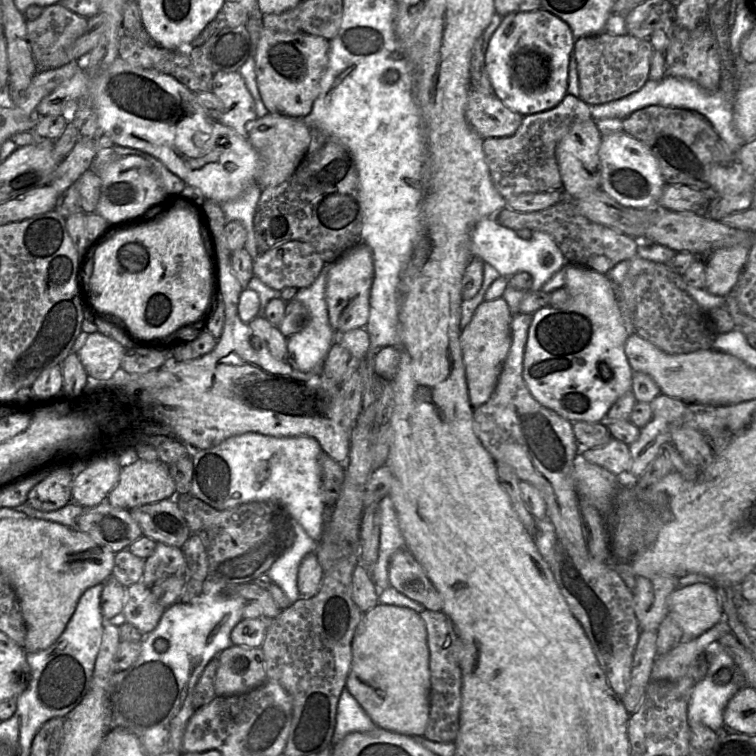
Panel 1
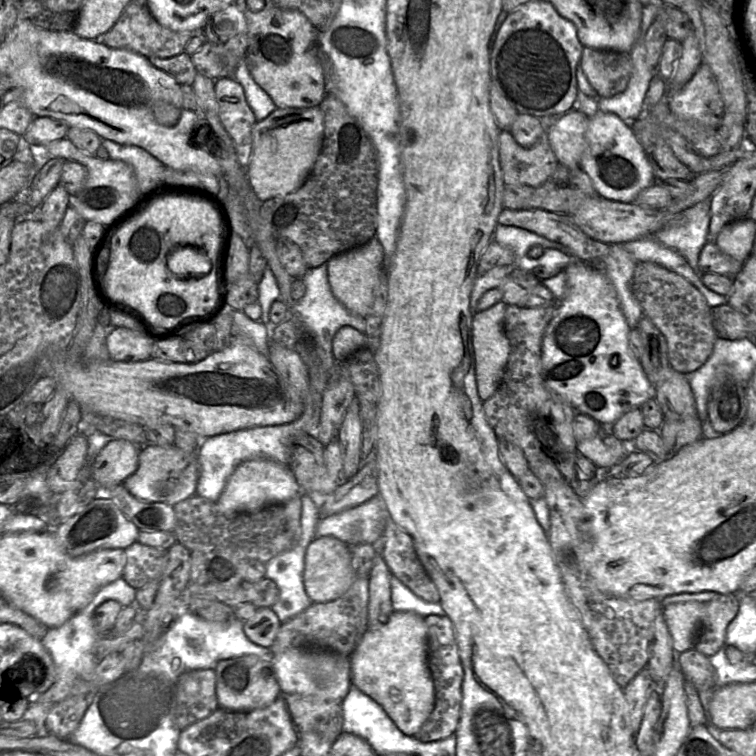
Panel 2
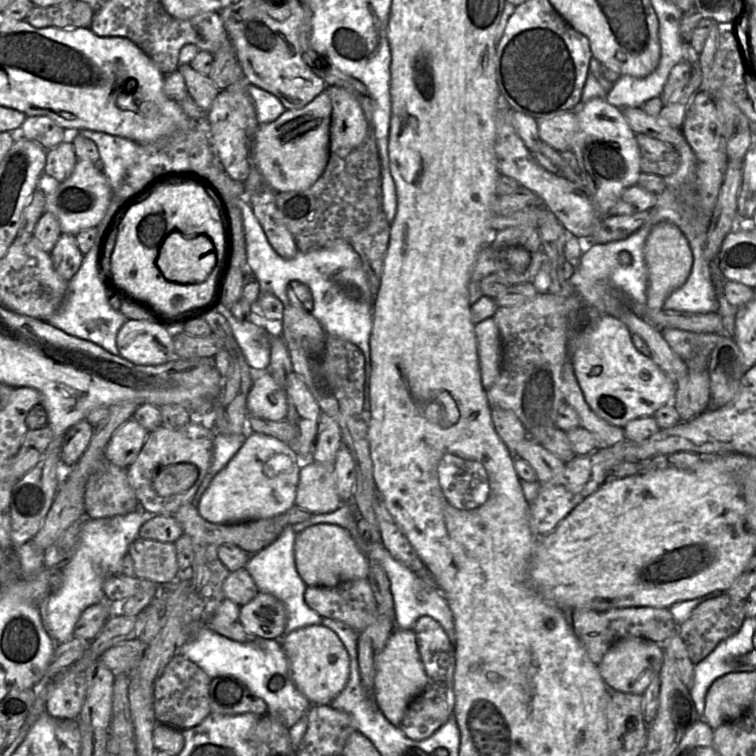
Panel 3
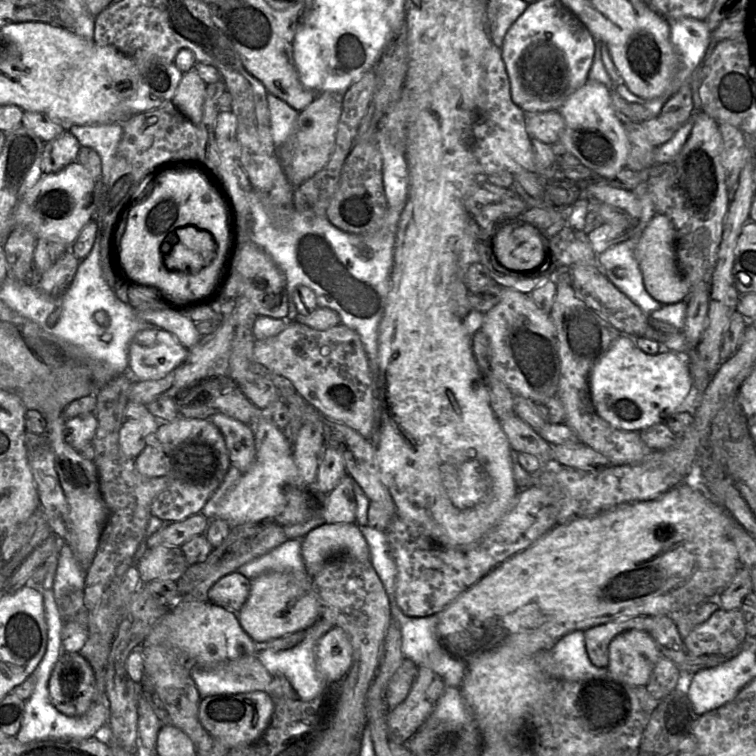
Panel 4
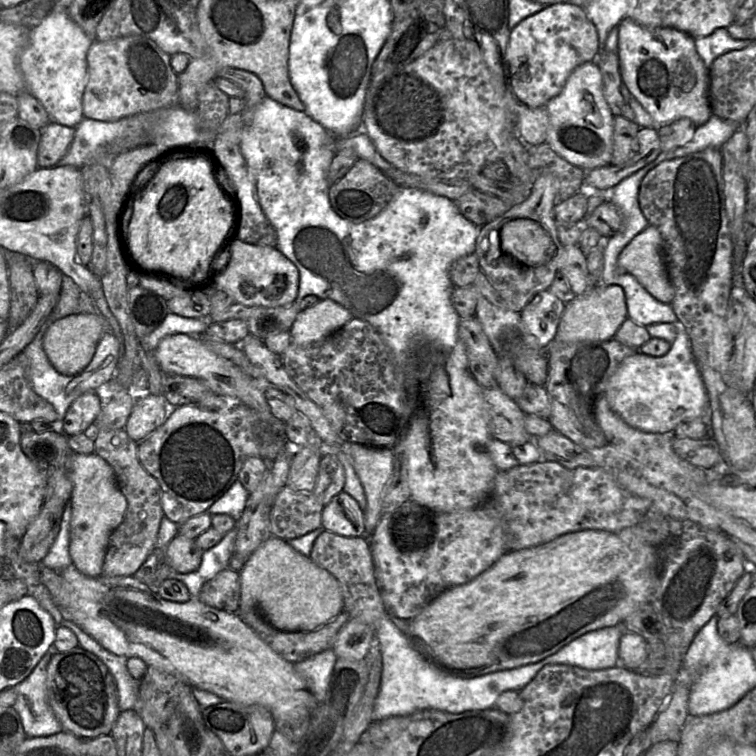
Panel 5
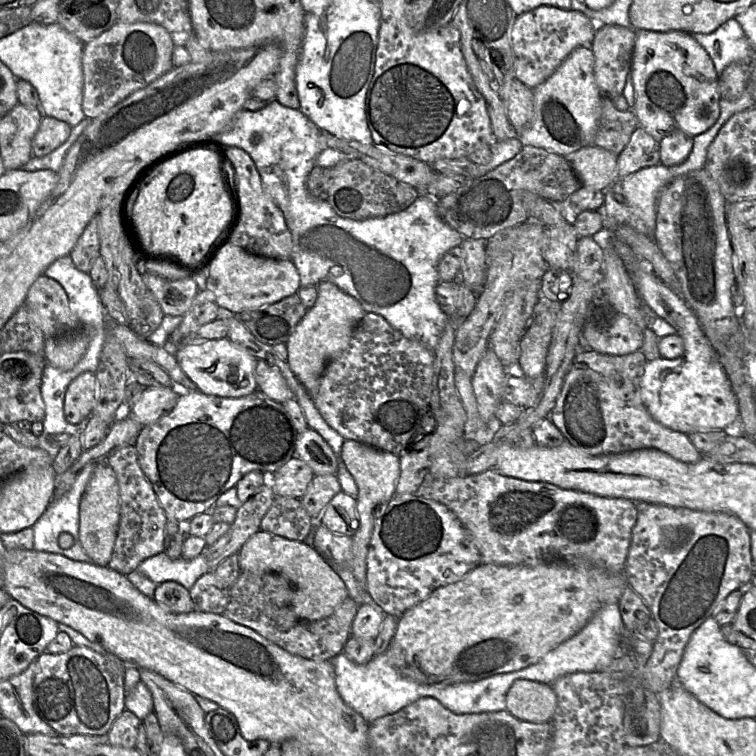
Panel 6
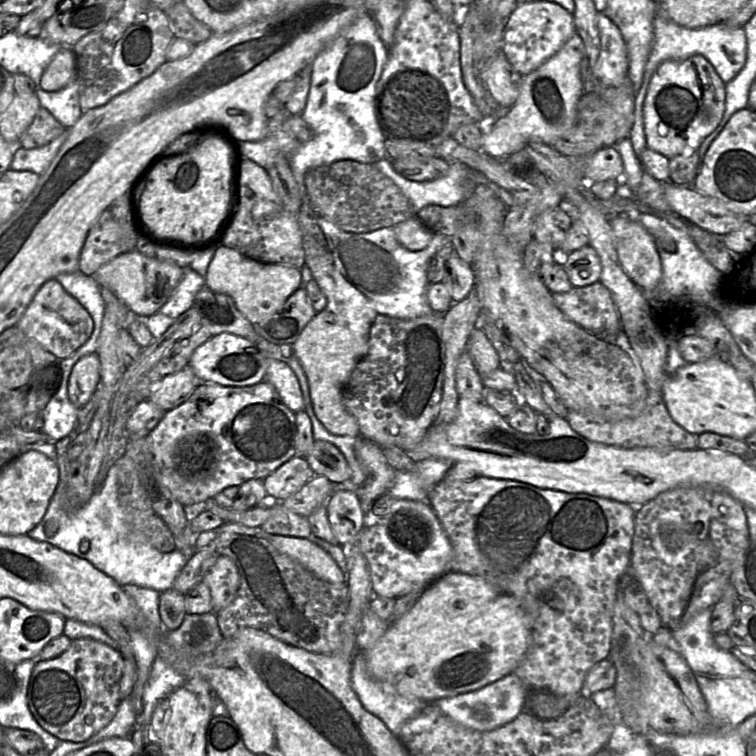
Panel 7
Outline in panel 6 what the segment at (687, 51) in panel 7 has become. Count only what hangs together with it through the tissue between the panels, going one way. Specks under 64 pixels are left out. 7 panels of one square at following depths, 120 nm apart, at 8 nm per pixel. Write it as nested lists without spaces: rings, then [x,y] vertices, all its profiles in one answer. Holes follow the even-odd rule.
[[[735,18],[720,25],[711,33],[690,33],[711,57],[720,75],[733,62],[751,64],[754,48]]]

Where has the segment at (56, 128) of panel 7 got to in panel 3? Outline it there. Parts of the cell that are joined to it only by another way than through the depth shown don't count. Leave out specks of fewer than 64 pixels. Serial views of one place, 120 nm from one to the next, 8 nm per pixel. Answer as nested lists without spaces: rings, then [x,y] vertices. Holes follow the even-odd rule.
[[[67,139],[53,149],[47,150],[47,159],[44,175],[59,183],[66,180],[77,164],[77,157],[71,140]]]

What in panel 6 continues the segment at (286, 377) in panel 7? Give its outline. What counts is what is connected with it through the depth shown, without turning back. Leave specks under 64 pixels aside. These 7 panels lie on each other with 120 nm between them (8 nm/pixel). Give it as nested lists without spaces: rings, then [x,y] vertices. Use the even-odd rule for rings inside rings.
[[[258,360],[256,378],[258,389],[269,398],[280,403],[295,399],[294,393],[280,371],[266,361]]]

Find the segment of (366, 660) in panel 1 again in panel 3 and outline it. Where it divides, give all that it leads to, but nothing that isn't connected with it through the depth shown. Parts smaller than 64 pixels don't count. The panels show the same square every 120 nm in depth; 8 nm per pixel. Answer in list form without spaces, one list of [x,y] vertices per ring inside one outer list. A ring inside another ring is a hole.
[[[396,627],[377,661],[374,683],[376,705],[394,726],[399,726],[409,704],[424,690],[427,681],[414,629]]]

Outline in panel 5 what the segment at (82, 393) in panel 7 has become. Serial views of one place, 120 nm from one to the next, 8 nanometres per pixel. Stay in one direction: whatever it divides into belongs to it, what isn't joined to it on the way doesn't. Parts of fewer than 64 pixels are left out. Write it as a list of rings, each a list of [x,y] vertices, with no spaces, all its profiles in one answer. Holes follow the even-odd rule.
[[[87,392],[79,396],[69,407],[63,422],[63,434],[72,436],[86,432],[94,426],[102,410],[102,399],[98,392]]]

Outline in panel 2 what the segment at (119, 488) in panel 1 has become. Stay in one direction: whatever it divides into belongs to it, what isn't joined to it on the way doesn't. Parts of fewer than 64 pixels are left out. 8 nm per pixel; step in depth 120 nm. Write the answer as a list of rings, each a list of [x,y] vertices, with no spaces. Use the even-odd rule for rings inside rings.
[[[147,443],[141,447],[138,467],[124,482],[124,487],[137,499],[174,506],[196,495],[200,466],[196,453],[187,453],[175,445],[157,446]]]

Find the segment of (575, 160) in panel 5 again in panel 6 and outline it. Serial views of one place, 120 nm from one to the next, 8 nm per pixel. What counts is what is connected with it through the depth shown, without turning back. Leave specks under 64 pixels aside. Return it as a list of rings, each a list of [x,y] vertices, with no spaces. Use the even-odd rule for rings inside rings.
[[[580,46],[576,48],[544,83],[533,89],[533,99],[535,112],[533,123],[529,129],[523,133],[516,134],[515,137],[519,139],[523,146],[535,146],[569,158],[577,150],[586,146],[593,145],[594,137],[602,113],[602,95],[598,89],[594,76],[594,55],[590,46]]]

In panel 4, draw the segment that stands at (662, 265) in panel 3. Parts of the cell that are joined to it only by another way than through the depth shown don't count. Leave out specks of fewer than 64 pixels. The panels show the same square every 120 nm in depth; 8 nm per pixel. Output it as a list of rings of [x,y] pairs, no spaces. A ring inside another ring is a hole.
[[[657,214],[644,229],[635,249],[648,293],[664,306],[686,300],[691,287],[681,273],[675,252],[675,228],[664,214]]]

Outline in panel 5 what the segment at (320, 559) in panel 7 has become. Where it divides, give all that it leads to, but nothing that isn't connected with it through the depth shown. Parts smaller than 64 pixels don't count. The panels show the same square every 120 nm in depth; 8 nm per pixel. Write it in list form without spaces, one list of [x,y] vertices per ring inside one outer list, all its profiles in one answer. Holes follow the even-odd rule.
[[[275,536],[266,539],[253,551],[240,570],[239,576],[241,596],[237,615],[241,619],[244,612],[258,609],[278,630],[310,631],[326,624],[343,610],[343,595],[337,579],[329,571],[314,563],[310,556],[305,556],[294,549],[287,540]]]

